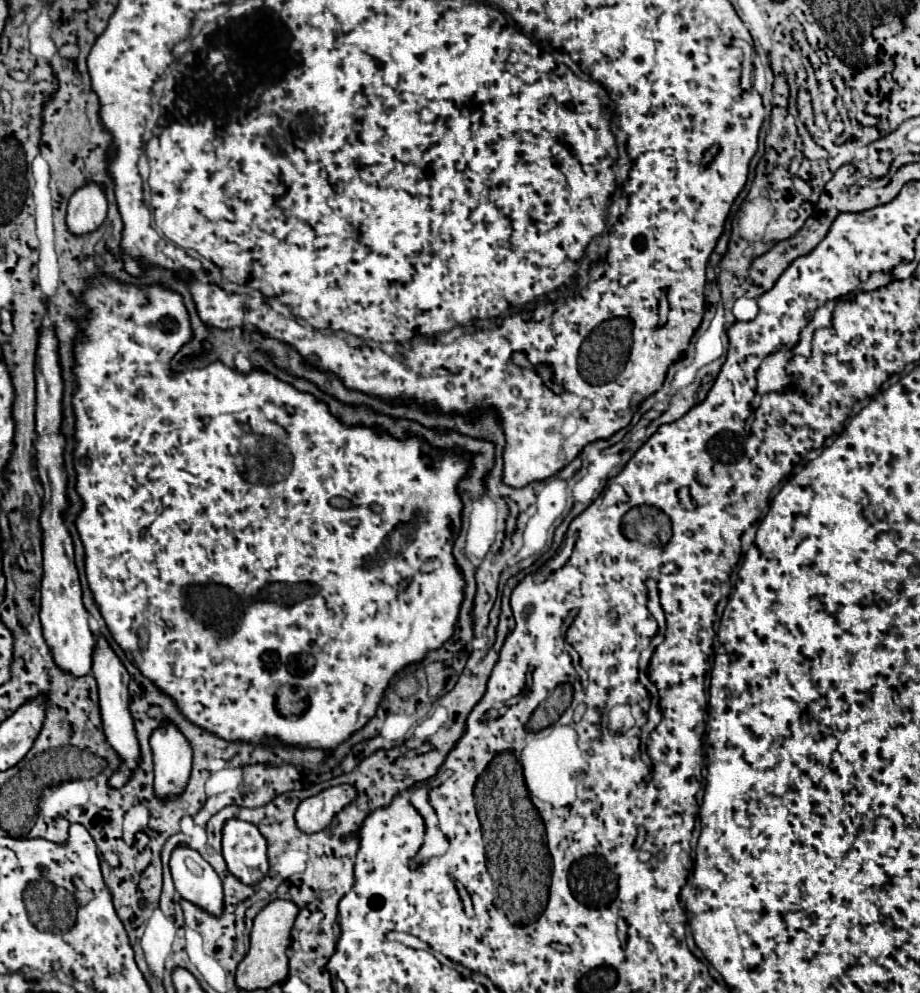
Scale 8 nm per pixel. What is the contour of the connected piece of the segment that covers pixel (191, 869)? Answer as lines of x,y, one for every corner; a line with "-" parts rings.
177,846
171,854
169,866
175,888
181,898
201,906
209,914
221,914
223,908
221,880
197,850
189,846

